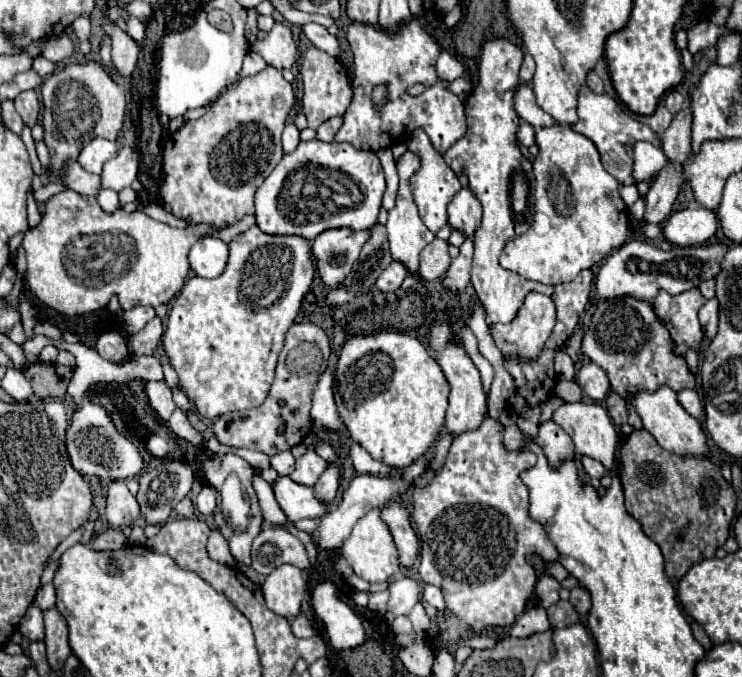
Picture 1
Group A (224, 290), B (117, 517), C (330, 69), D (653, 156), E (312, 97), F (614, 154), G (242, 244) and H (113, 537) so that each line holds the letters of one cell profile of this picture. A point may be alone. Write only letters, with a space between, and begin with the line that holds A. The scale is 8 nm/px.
A G
B
C E
D
F
H

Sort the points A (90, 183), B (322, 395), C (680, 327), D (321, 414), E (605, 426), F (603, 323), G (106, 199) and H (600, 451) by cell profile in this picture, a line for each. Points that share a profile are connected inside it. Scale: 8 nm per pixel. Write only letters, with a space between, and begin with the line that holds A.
A
B D
C
E H
F
G

